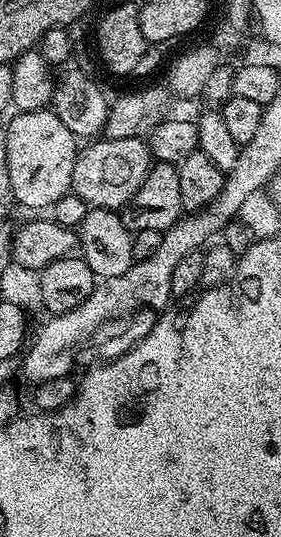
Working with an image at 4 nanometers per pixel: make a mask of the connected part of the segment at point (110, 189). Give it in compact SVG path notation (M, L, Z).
M98 138L87 144L90 145L86 149L83 147L74 159L70 191L84 198L90 208L125 209L133 201L152 167L149 143L142 138Z

